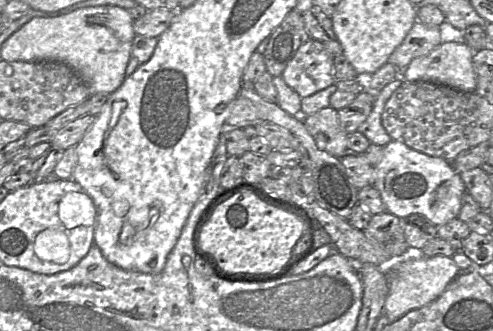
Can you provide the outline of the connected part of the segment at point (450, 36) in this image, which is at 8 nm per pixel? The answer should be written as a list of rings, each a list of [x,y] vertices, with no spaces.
[[[447,28],[444,41],[428,54],[413,59],[401,72],[404,81],[427,81],[449,86],[464,92],[475,91],[477,77],[473,68],[472,58],[474,50],[463,40],[462,33],[453,33],[453,29]]]

